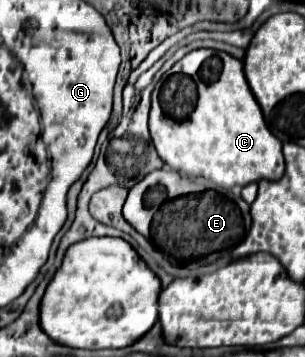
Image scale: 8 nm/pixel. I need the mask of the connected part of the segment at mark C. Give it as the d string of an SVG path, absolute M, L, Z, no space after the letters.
M198 48L172 66L170 74L176 72L194 78L198 102L192 114L182 114L180 118L170 116L164 108L150 110L150 132L160 158L186 176L202 176L222 188L282 178L282 142L270 134L264 122L244 76L244 62L228 52Z

